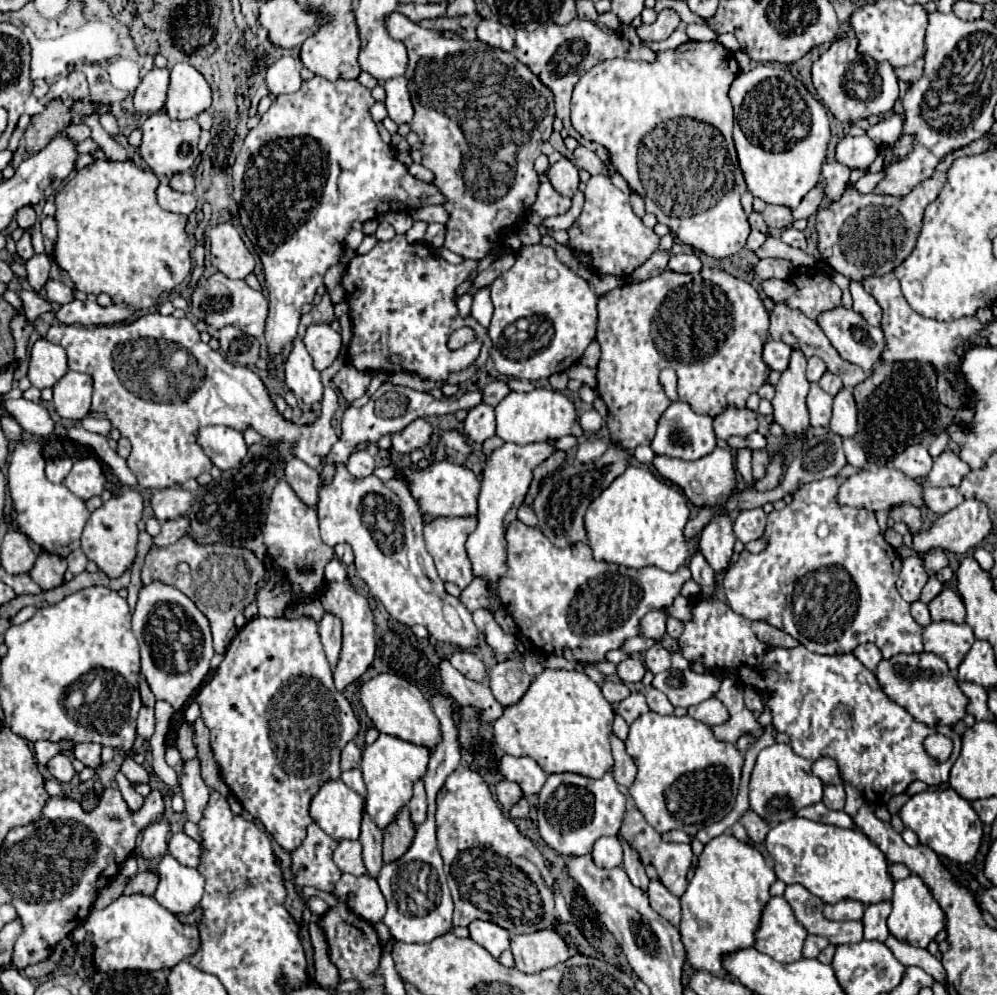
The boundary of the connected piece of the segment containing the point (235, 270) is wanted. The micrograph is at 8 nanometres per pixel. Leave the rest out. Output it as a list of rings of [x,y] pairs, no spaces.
[[[230,224],[210,228],[210,262],[228,278],[246,278],[254,270],[254,256],[244,246],[238,230]]]

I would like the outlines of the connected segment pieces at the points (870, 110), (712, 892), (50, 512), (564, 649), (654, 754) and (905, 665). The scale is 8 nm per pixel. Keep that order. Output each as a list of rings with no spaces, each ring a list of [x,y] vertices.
[[[848,36],[830,44],[828,50],[812,66],[812,82],[818,98],[840,120],[852,122],[856,118],[878,116],[892,110],[898,100],[898,80],[894,68],[888,62],[876,62],[858,52],[858,38]]]
[[[722,834],[704,846],[696,874],[680,896],[682,922],[678,930],[686,948],[686,960],[692,968],[728,976],[722,958],[756,944],[756,932],[774,880],[774,870],[766,864],[760,850],[752,844],[738,842],[732,834]]]
[[[26,438],[16,442],[8,468],[8,488],[18,514],[18,526],[22,534],[26,534],[44,552],[62,558],[66,558],[72,550],[80,548],[80,534],[90,518],[90,510],[64,484],[48,482],[44,474],[42,446],[38,440]]]
[[[514,520],[508,524],[508,570],[498,580],[498,598],[504,610],[514,618],[520,632],[516,636],[522,642],[530,642],[532,652],[538,656],[562,656],[574,664],[592,666],[596,662],[606,662],[606,652],[620,648],[628,638],[640,634],[640,620],[654,608],[666,608],[674,602],[680,586],[690,580],[690,570],[682,566],[674,574],[656,570],[648,566],[644,570],[632,570],[626,566],[616,566],[608,562],[596,562],[592,550],[584,542],[576,542],[568,548],[554,548],[540,528],[532,528]]]
[[[646,712],[630,724],[630,734],[626,740],[626,752],[636,758],[638,774],[628,794],[632,796],[636,808],[644,814],[648,824],[660,834],[670,830],[682,830],[686,834],[696,834],[698,830],[720,822],[726,818],[734,804],[740,784],[740,772],[744,764],[744,754],[732,742],[722,742],[714,736],[712,728],[690,718],[690,716],[660,716],[656,712]]]
[[[922,652],[922,654],[898,654],[896,658],[882,660],[876,668],[876,678],[882,686],[882,690],[898,702],[902,708],[906,708],[918,722],[924,722],[926,726],[954,726],[958,720],[966,716],[966,704],[968,700],[956,686],[956,678],[948,670],[946,662],[940,660],[934,654]]]

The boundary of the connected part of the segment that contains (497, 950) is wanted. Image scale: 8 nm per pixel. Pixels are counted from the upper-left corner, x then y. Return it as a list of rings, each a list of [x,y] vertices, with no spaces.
[[[476,920],[468,926],[468,930],[470,930],[470,938],[480,946],[484,946],[494,958],[500,958],[500,954],[510,948],[510,934],[500,926],[492,926],[490,922]]]

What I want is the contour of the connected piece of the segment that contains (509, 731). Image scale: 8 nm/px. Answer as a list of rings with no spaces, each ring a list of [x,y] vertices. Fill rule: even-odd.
[[[546,668],[516,706],[504,708],[504,714],[494,722],[494,740],[510,756],[534,758],[548,774],[572,772],[602,778],[614,768],[610,752],[612,722],[612,704],[584,672]]]

